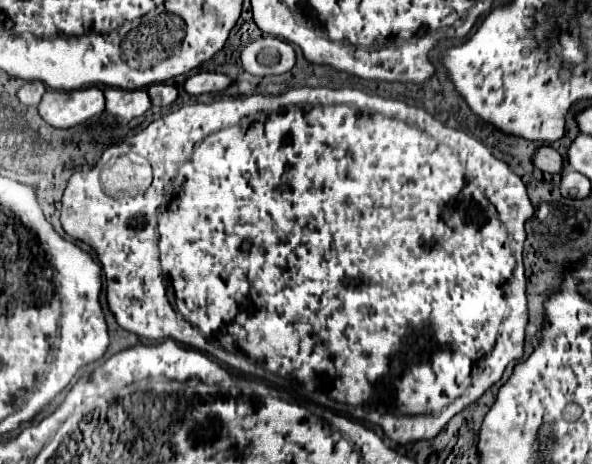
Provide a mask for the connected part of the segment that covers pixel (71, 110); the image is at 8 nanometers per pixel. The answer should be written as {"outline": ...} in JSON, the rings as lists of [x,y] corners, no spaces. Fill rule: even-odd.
{"outline":[[[97,86],[73,92],[47,90],[39,108],[41,118],[47,124],[55,128],[73,128],[93,116],[99,116],[105,110],[105,98],[103,90]]]}

